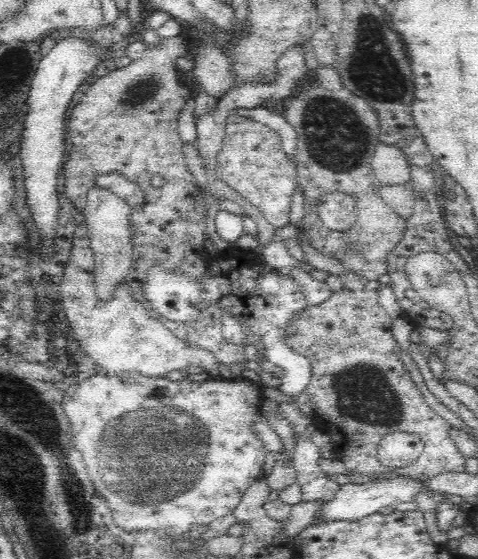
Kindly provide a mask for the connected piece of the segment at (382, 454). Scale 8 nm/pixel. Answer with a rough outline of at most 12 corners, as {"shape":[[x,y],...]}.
{"shape":[[397,432],[378,445],[383,465],[413,463],[425,445],[417,434]]}

